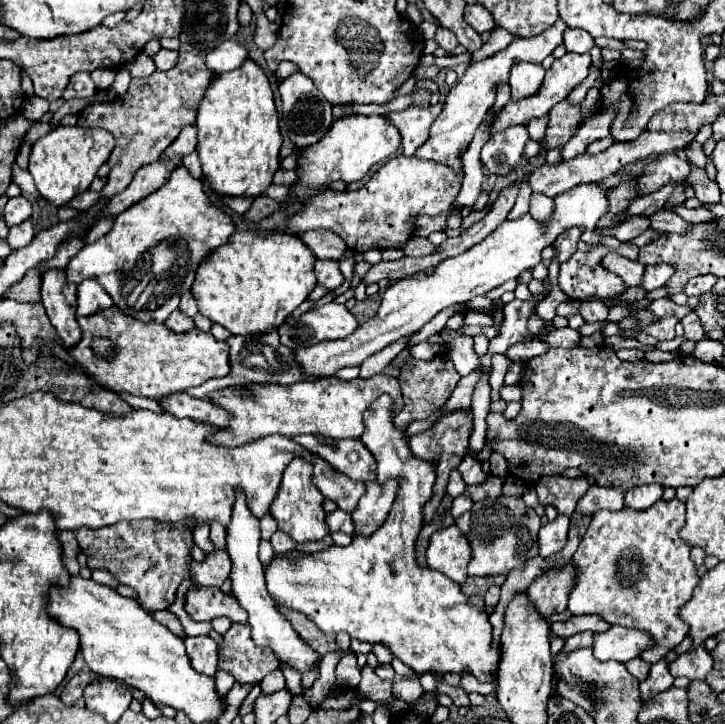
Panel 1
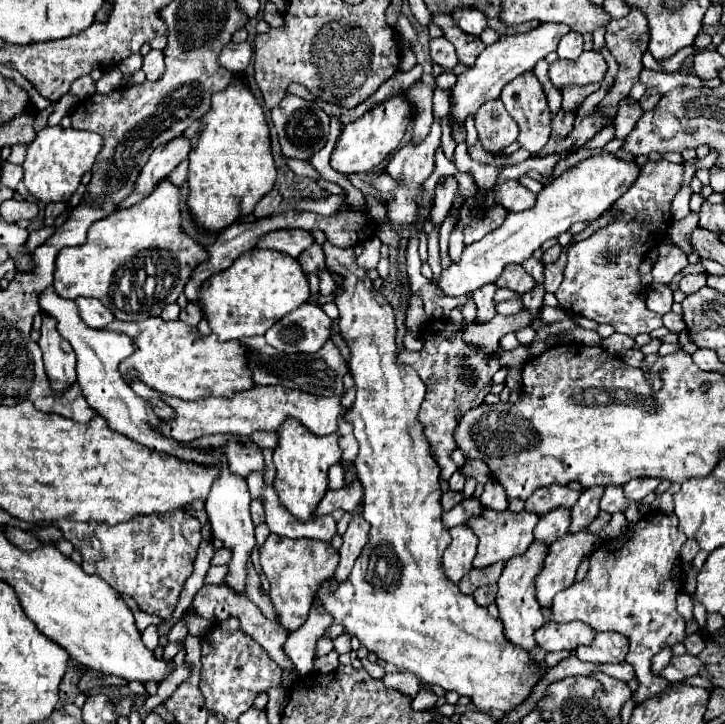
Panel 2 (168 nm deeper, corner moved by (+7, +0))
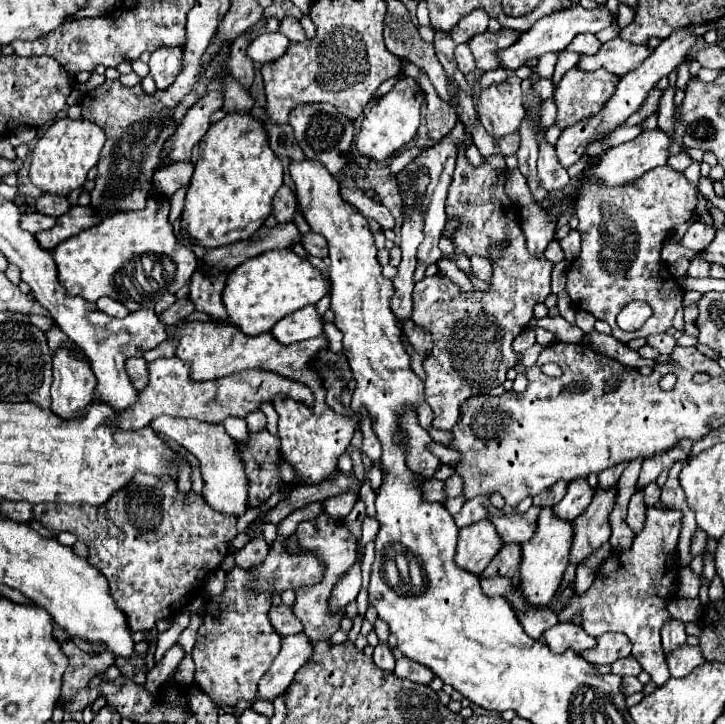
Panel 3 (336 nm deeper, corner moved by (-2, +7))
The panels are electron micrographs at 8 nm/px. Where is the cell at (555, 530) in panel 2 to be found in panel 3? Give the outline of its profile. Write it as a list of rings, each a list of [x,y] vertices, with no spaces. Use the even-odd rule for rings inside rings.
[[[577,479],[577,483],[569,483],[565,497],[553,507],[555,515],[559,519],[573,521],[577,515],[581,515],[587,509],[587,505],[593,499],[593,493],[595,491],[589,487],[587,479]]]

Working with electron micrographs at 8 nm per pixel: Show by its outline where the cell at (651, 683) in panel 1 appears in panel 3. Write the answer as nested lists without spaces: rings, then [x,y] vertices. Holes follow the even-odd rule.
[[[671,619],[661,629],[661,637],[663,637],[663,649],[665,649],[665,653],[673,651],[675,647],[679,647],[679,645],[685,643],[685,637],[687,637],[685,635],[685,623],[677,621],[677,619]]]

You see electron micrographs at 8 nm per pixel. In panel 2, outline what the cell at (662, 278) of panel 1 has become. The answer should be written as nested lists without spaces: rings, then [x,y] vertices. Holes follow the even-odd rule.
[[[662,246],[662,258],[654,264],[652,268],[652,276],[654,282],[662,282],[662,284],[670,284],[670,280],[684,268],[688,266],[688,258],[680,248],[672,248],[672,246]]]

